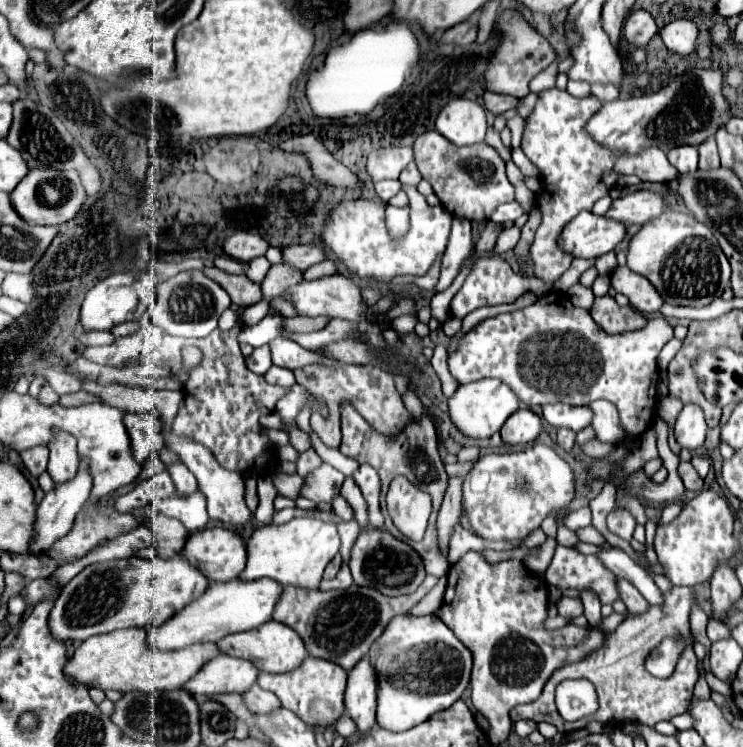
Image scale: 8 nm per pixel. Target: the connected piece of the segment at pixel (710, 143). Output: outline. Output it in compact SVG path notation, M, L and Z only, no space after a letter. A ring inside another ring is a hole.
M708 138L706 142L702 142L702 144L698 146L698 154L700 154L698 166L700 166L702 170L710 170L710 168L718 168L718 166L720 166L718 146L716 146L714 138Z

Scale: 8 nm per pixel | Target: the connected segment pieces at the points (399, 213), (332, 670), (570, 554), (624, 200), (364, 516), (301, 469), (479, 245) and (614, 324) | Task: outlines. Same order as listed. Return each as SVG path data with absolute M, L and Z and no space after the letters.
M386 206L386 226L388 226L388 234L406 234L406 230L408 230L408 208Z
M306 658L298 668L284 674L258 674L258 684L274 692L280 704L292 710L302 722L310 728L314 726L332 726L344 712L344 690L346 690L346 670L326 662L322 658Z
M556 546L554 558L546 570L546 582L558 588L590 590L598 596L600 604L614 604L620 598L618 578L598 556L584 556L566 546Z
M638 190L634 194L616 198L610 206L610 210L604 214L604 218L622 222L626 226L630 224L646 224L650 218L656 218L656 214L662 214L666 210L666 202L660 194Z
M346 478L346 480L344 480L342 490L340 490L340 496L342 496L342 498L350 504L350 506L352 506L352 510L354 510L354 514L356 514L356 520L358 520L360 528L362 528L362 530L370 528L370 526L368 526L368 510L366 510L366 500L364 500L362 492L358 490L358 486L356 486L356 482L354 482L352 478Z
M310 448L308 452L300 454L300 458L298 458L298 474L300 474L302 478L306 478L312 470L318 468L318 464L322 466L324 462L322 462L322 458L314 452L314 448Z
M486 222L486 226L482 228L482 232L480 232L478 240L476 240L476 250L478 252L492 250L500 232L502 232L502 224L498 224L498 222Z
M602 296L594 300L594 306L590 310L592 318L610 334L622 334L628 330L640 330L646 326L646 316L634 310L632 306L618 306L612 296Z

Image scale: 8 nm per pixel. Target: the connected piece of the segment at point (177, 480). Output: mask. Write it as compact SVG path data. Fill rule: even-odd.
M182 462L168 466L168 472L170 472L170 476L172 476L172 480L174 480L174 484L176 484L176 488L178 488L180 492L190 494L190 492L198 490L196 478L188 472L188 468L186 468Z

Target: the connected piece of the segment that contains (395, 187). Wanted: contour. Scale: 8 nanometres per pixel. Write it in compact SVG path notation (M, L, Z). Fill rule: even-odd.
M382 180L382 182L376 182L374 188L376 188L376 194L380 196L380 200L382 202L388 202L392 196L398 194L400 182L398 180Z

